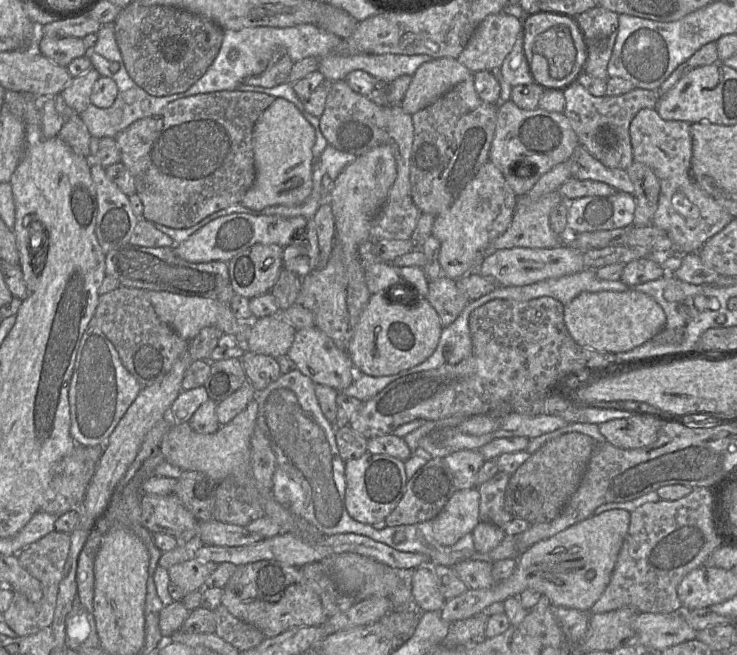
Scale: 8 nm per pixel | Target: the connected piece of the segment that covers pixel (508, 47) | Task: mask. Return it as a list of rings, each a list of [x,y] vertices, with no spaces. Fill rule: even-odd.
[[[503,12],[487,16],[477,27],[457,58],[472,73],[498,72],[512,51],[517,36],[525,32],[525,21]]]

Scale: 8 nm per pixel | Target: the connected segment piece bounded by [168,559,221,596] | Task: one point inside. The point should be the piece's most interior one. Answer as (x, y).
(191, 575)

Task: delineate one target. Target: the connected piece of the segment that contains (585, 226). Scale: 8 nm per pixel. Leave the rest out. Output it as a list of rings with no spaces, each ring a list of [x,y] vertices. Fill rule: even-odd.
[[[617,191],[611,196],[587,196],[567,201],[567,230],[570,233],[613,230],[633,225],[636,201],[633,195]]]

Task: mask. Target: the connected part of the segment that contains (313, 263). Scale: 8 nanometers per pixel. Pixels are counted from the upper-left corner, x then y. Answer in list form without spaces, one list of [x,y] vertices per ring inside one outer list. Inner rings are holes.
[[[313,220],[294,237],[295,242],[283,248],[283,269],[303,278],[319,265],[319,244]]]

